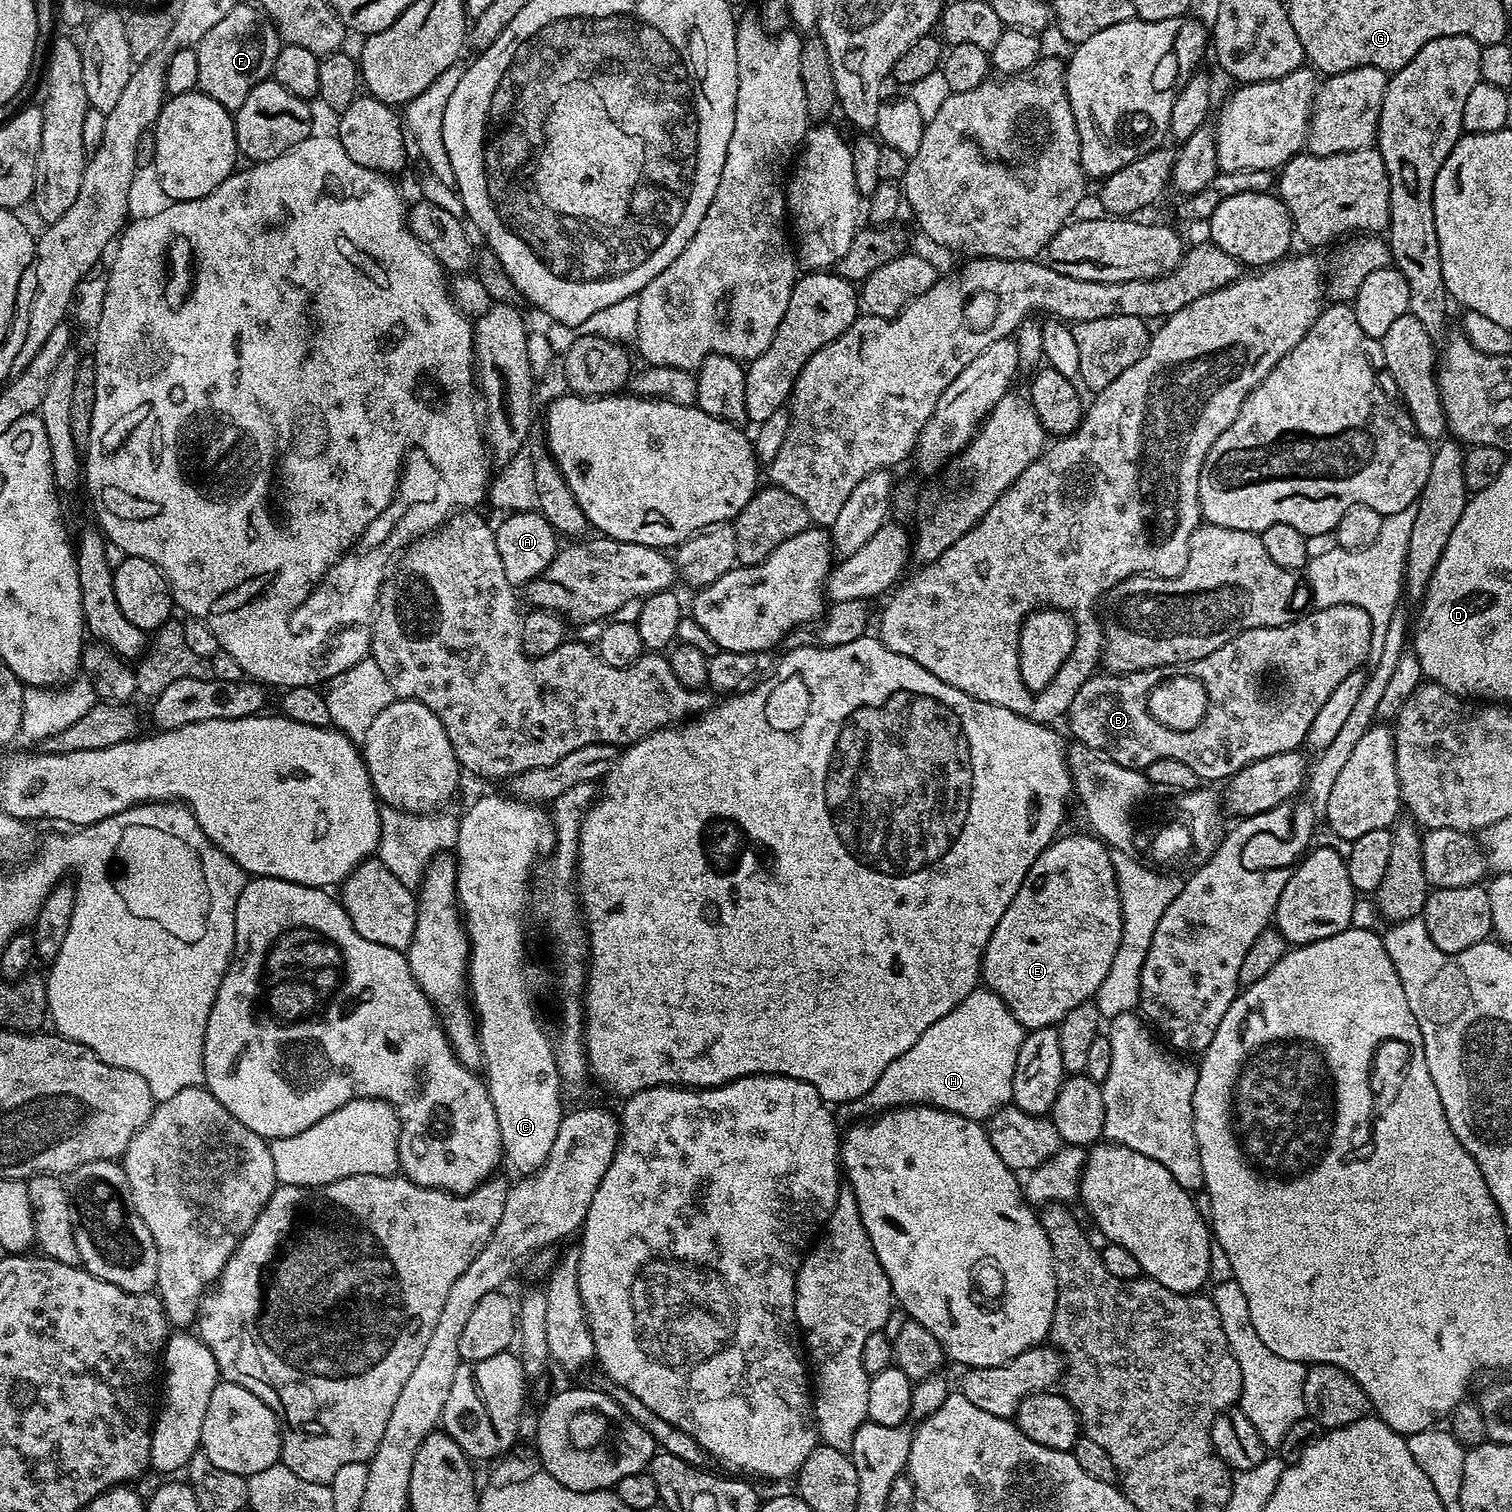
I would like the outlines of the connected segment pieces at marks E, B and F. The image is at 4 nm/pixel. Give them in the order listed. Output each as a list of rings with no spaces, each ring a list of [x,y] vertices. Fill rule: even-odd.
[[[1061,835],[1053,840],[1046,850],[1042,850],[1038,854],[1038,858],[1034,862],[1034,866],[1030,866],[1018,894],[1014,894],[1014,902],[1010,902],[1010,906],[1006,906],[1006,914],[1002,914],[998,926],[994,926],[994,934],[990,934],[990,942],[984,951],[984,961],[980,963],[983,983],[991,992],[998,994],[998,998],[1002,998],[1002,1002],[1006,1002],[1006,1006],[1014,1014],[1014,1018],[1018,1018],[1018,1022],[1026,1030],[1051,1028],[1059,1025],[1060,1020],[1066,1018],[1066,1014],[1070,1014],[1070,1010],[1074,1010],[1074,1006],[1089,1003],[1095,997],[1098,986],[1102,986],[1103,980],[1106,979],[1106,973],[1110,971],[1110,966],[1114,962],[1114,954],[1118,954],[1118,946],[1122,942],[1122,902],[1118,898],[1118,882],[1114,874],[1112,852],[1099,836],[1087,835]]]
[[[1343,604],[1311,611],[1301,620],[1300,617],[1293,619],[1292,623],[1283,624],[1281,628],[1246,630],[1230,638],[1226,646],[1218,646],[1214,654],[1206,654],[1206,658],[1198,658],[1193,664],[1187,665],[1187,675],[1200,680],[1208,695],[1205,716],[1193,729],[1179,732],[1156,721],[1151,712],[1144,712],[1144,692],[1152,692],[1148,684],[1128,684],[1128,680],[1157,680],[1160,684],[1164,681],[1164,668],[1151,668],[1148,676],[1140,672],[1091,676],[1082,682],[1082,686],[1078,686],[1078,694],[1074,694],[1074,702],[1070,702],[1066,717],[1068,728],[1076,735],[1075,739],[1079,743],[1106,755],[1109,752],[1232,752],[1232,768],[1238,770],[1255,760],[1270,758],[1270,754],[1295,752],[1305,743],[1310,722],[1314,722],[1314,714],[1318,714],[1323,703],[1337,688],[1338,682],[1342,682],[1346,674],[1361,667],[1368,652],[1373,651],[1372,623],[1366,610]],[[1268,671],[1280,671],[1284,675],[1280,700],[1271,700],[1264,693],[1264,675]]]
[[[236,3],[230,14],[226,14],[218,26],[206,30],[199,44],[195,45],[199,91],[214,98],[214,102],[233,114],[240,109],[246,94],[250,94],[254,86],[271,77],[274,58],[278,58],[282,47],[275,24],[261,9],[260,12],[252,4]]]

